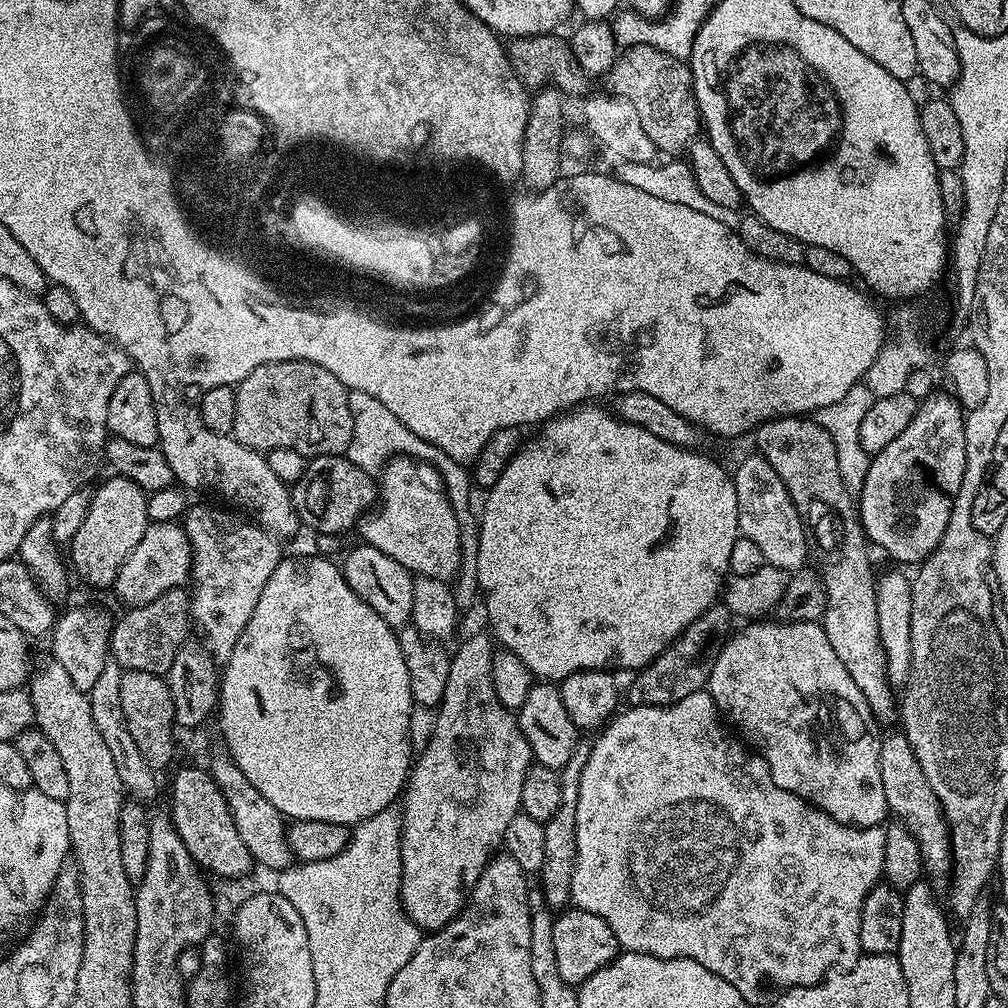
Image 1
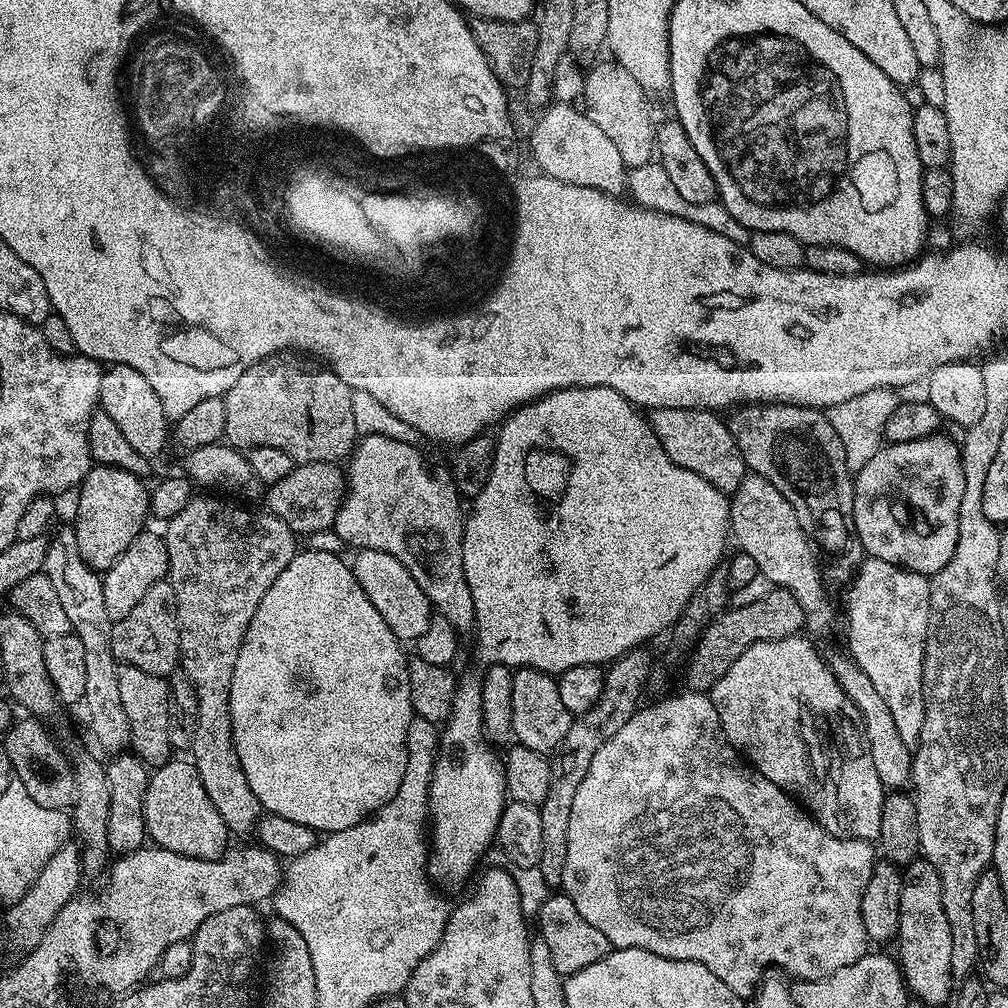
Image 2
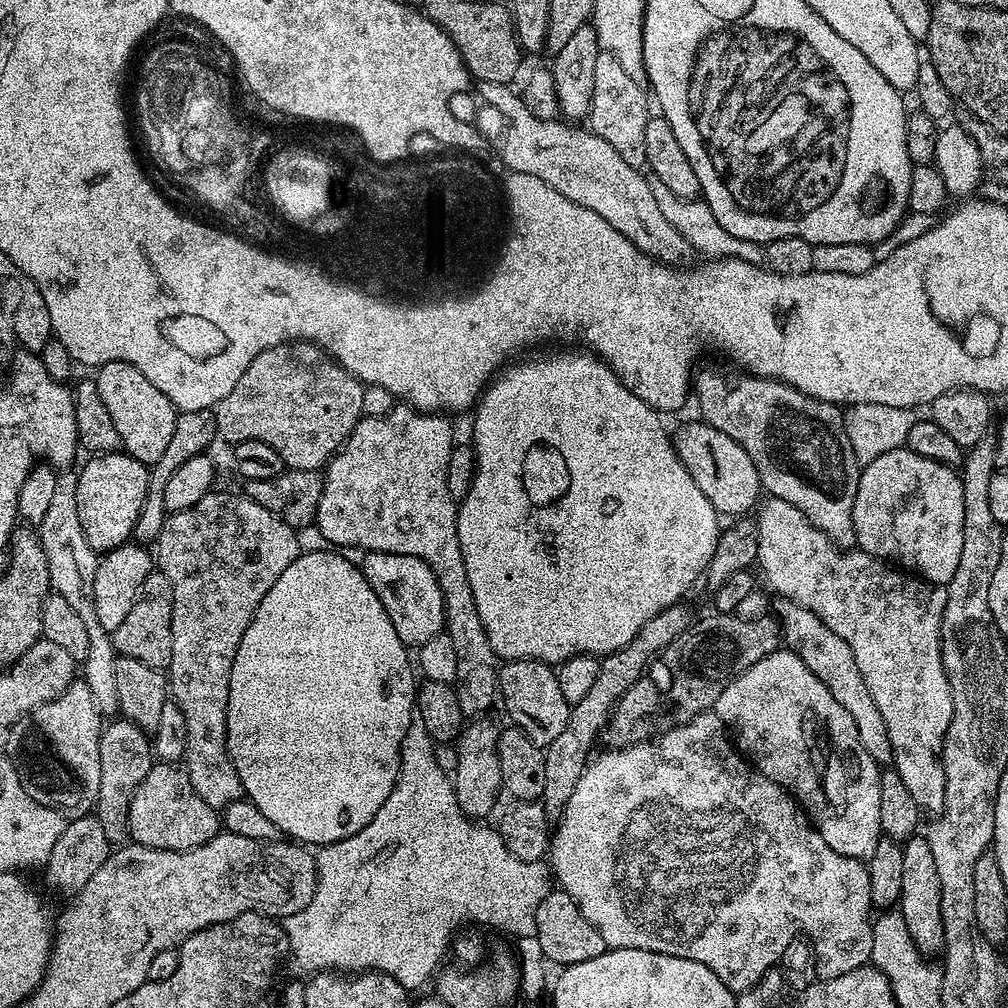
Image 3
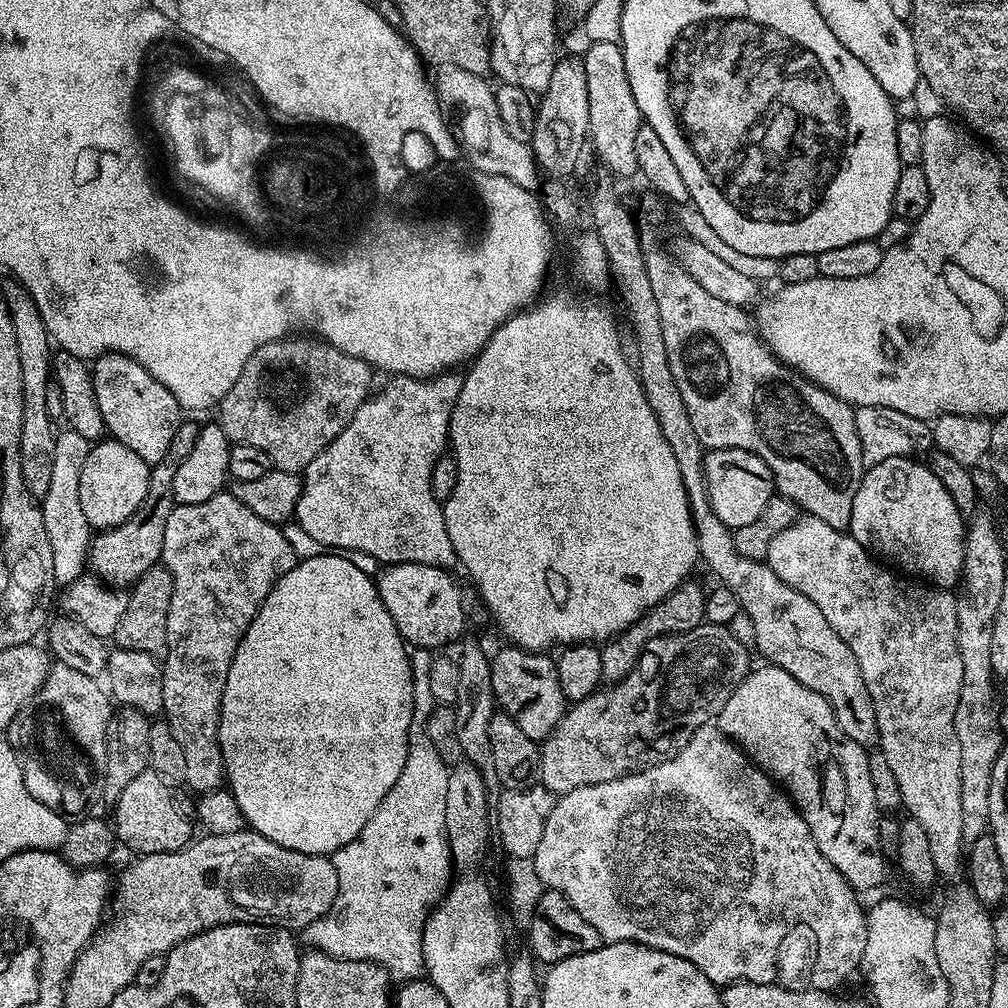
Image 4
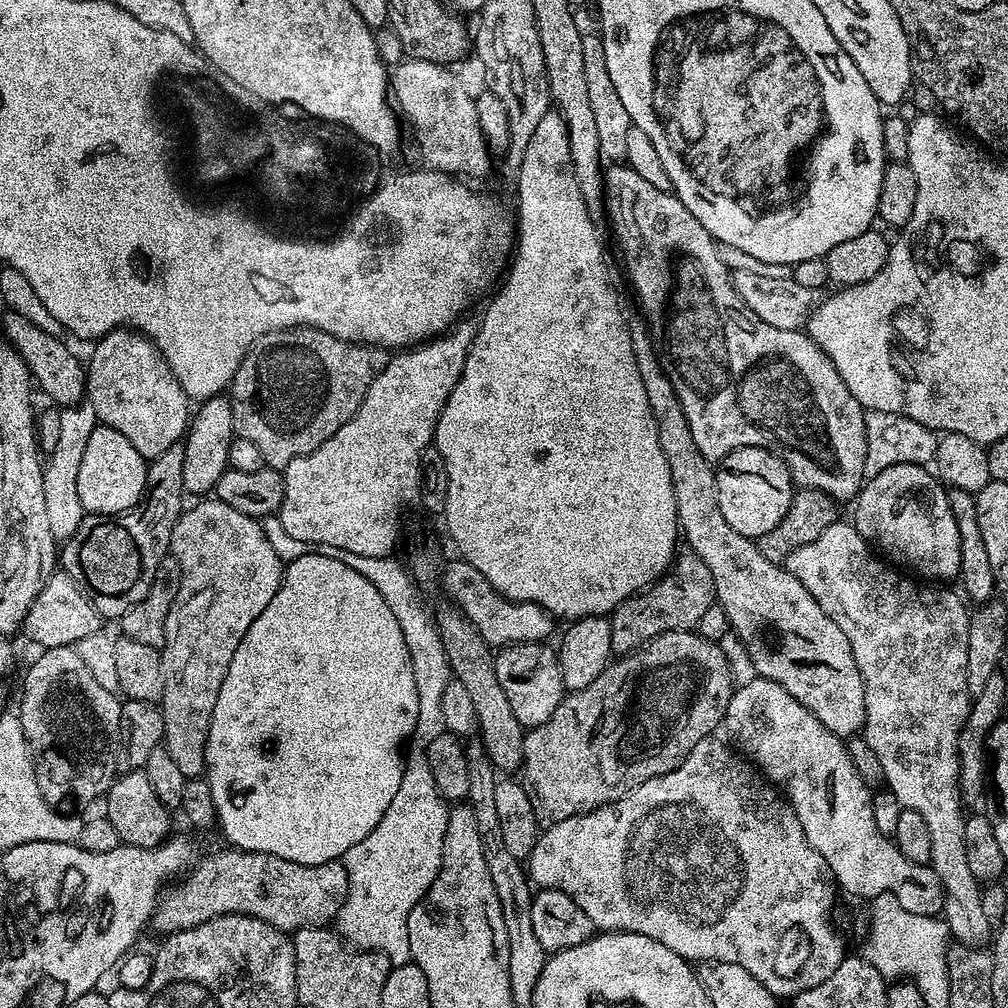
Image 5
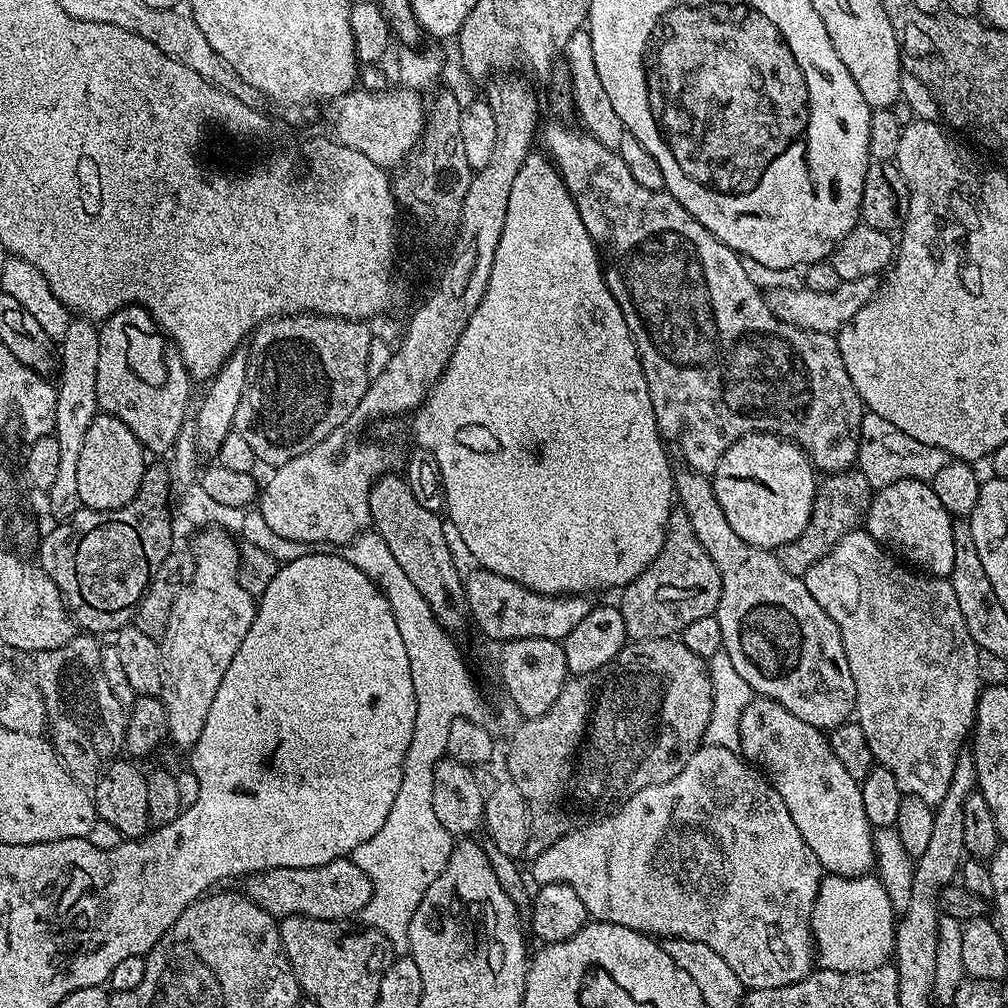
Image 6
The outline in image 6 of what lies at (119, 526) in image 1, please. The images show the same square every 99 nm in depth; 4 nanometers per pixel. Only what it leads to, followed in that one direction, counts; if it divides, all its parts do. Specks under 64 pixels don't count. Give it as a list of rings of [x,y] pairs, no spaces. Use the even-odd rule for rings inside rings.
[[[107,414],[95,416],[86,438],[83,439],[82,454],[78,463],[78,498],[85,508],[93,508],[99,512],[113,512],[126,506],[138,494],[140,483],[146,467],[146,450],[130,434],[130,426],[126,422],[118,422],[118,418]]]

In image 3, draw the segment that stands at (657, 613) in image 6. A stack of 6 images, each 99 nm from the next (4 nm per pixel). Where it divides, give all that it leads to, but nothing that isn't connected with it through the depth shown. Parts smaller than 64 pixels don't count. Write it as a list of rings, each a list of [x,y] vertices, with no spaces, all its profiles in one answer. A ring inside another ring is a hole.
[[[684,602],[675,604],[664,610],[662,614],[650,618],[650,622],[646,622],[646,626],[642,626],[642,630],[638,630],[638,634],[634,634],[634,638],[630,638],[626,646],[603,657],[600,660],[598,679],[594,682],[594,686],[586,693],[586,698],[582,698],[582,702],[571,705],[566,730],[562,730],[562,734],[558,734],[558,738],[554,738],[554,742],[550,742],[544,748],[546,786],[542,803],[549,821],[559,821],[560,815],[566,810],[566,802],[570,802],[570,794],[574,794],[578,778],[582,778],[584,769],[590,763],[596,739],[599,736],[601,739],[605,735],[608,719],[612,717],[616,704],[630,690],[630,686],[634,686],[634,682],[638,682],[648,671],[649,664],[692,627],[694,615],[692,616],[691,610],[686,605]]]

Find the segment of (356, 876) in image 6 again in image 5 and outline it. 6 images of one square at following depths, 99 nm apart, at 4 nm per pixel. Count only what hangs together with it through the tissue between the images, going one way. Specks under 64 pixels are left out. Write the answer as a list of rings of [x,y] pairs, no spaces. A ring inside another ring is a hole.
[[[231,846],[225,849],[225,852],[212,852],[209,856],[201,855],[189,867],[183,879],[176,882],[181,884],[173,883],[163,889],[160,899],[156,902],[156,910],[152,913],[151,931],[160,932],[159,934],[181,932],[202,922],[210,922],[210,918],[242,914],[253,916],[262,922],[270,922],[270,926],[291,934],[299,928],[322,928],[331,925],[338,910],[342,910],[346,902],[348,875],[340,860],[331,860],[325,864],[299,864],[286,862],[286,858],[278,858],[265,852],[243,852],[241,848]]]

